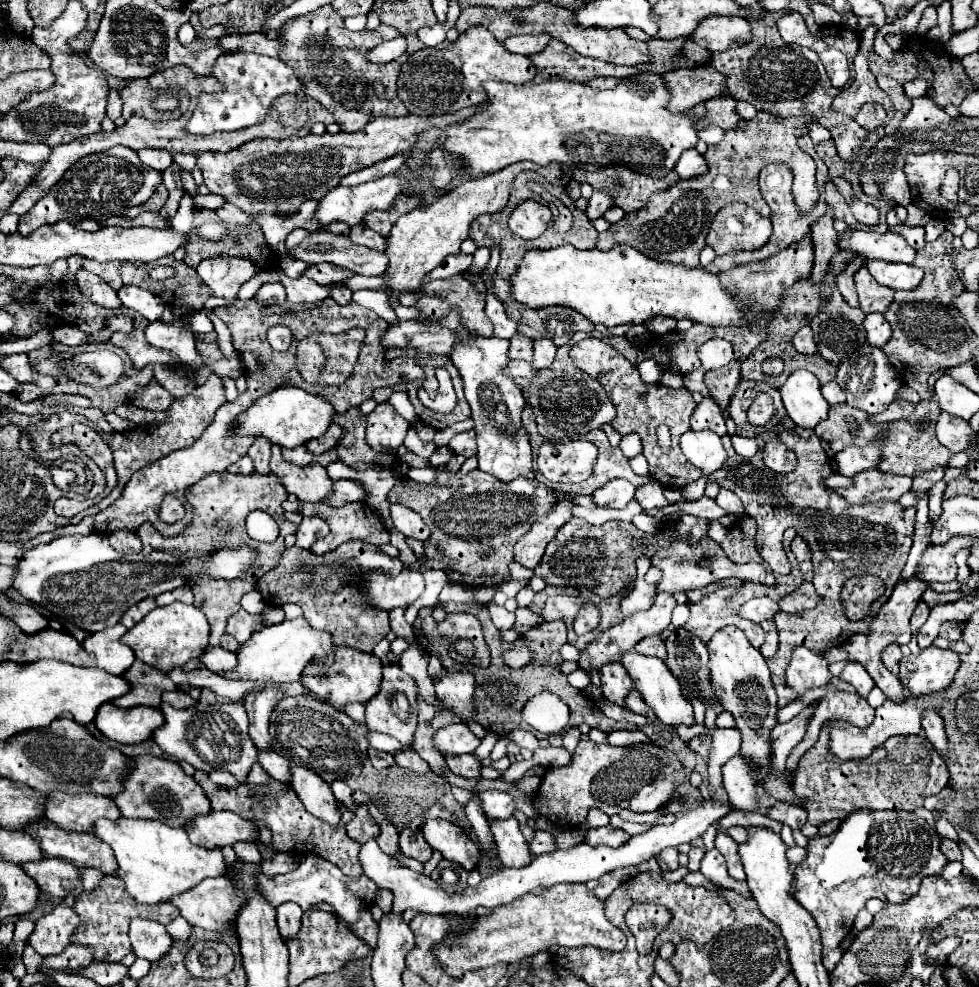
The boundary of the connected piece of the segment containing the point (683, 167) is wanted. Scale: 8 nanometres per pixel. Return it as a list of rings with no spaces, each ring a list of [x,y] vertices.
[[[696,149],[684,151],[674,169],[676,169],[676,173],[680,175],[680,179],[692,179],[692,177],[704,175],[704,173],[708,171],[704,157],[702,157]]]

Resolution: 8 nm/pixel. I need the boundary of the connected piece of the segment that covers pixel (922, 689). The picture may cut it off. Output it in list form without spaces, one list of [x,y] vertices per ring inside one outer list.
[[[932,645],[922,649],[916,657],[904,657],[900,661],[898,679],[912,695],[930,695],[948,687],[958,667],[958,653]]]

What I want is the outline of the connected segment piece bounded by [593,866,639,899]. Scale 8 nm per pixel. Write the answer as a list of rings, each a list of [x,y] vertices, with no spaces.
[[[633,866],[619,868],[613,872],[607,873],[598,880],[599,885],[593,890],[593,894],[597,898],[606,899],[616,887],[624,881],[635,877],[638,873],[637,869]]]

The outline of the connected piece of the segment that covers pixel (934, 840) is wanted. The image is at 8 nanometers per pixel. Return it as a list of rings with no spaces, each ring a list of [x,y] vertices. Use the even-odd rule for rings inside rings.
[[[860,809],[848,815],[836,833],[828,837],[812,837],[808,841],[808,855],[794,871],[794,883],[790,887],[792,897],[812,913],[822,933],[822,961],[828,971],[836,967],[842,957],[840,943],[854,927],[854,917],[864,909],[866,901],[876,897],[884,903],[904,903],[910,895],[916,895],[920,881],[928,875],[940,875],[948,859],[940,851],[940,835],[924,819],[906,811],[868,811]]]

